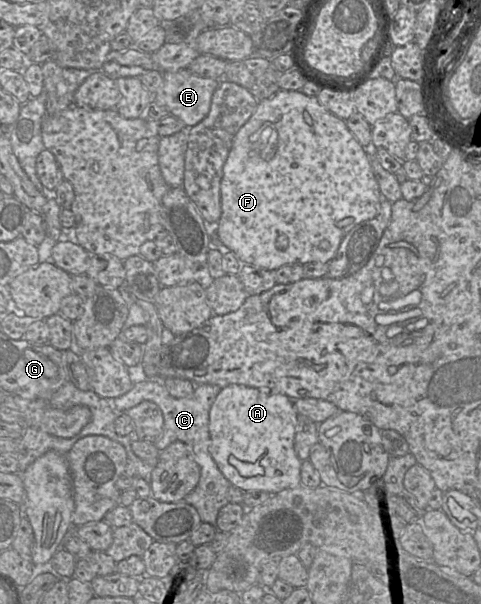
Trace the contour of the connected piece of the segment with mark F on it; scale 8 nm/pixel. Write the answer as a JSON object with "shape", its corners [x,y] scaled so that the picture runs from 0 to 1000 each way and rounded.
{"shape":[[[580,149],[565,161],[541,167],[522,195],[493,219],[464,276],[457,325],[462,354],[443,376],[445,389],[509,439],[553,447],[574,447],[595,439],[647,434],[682,437],[699,424],[713,394],[728,381],[748,369],[775,363],[786,354],[792,326],[796,326],[771,278],[767,257],[723,214],[719,199],[682,184],[657,161],[644,161],[626,151],[609,149]]]}

